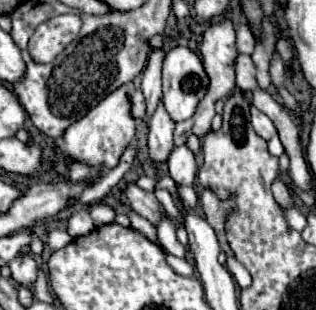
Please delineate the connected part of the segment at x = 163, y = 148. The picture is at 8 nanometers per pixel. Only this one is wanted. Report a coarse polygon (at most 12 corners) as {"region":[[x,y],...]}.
{"region":[[162,99],[150,117],[148,149],[156,165],[174,149],[174,121]]}

